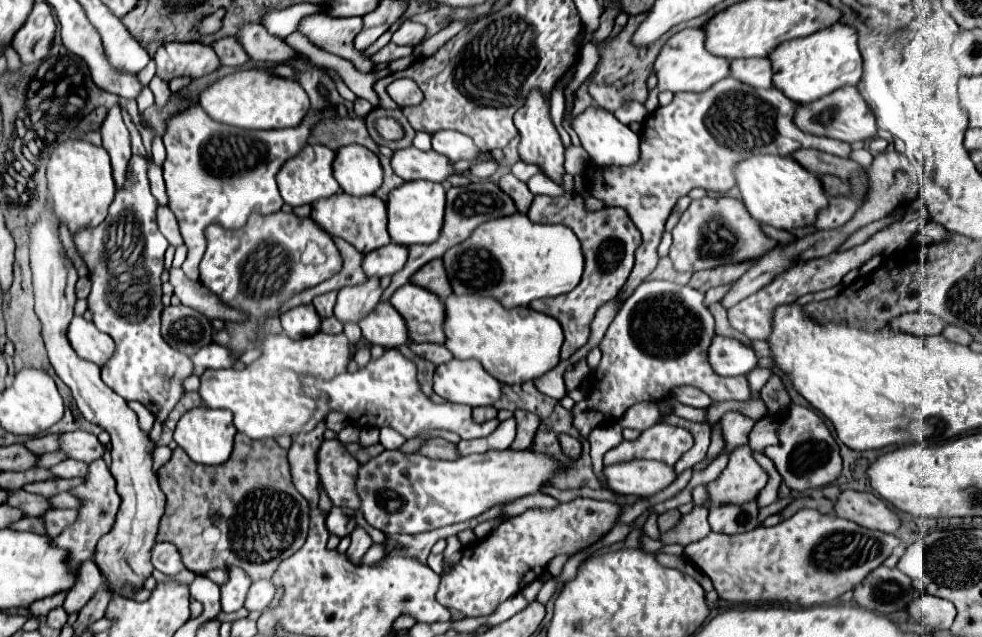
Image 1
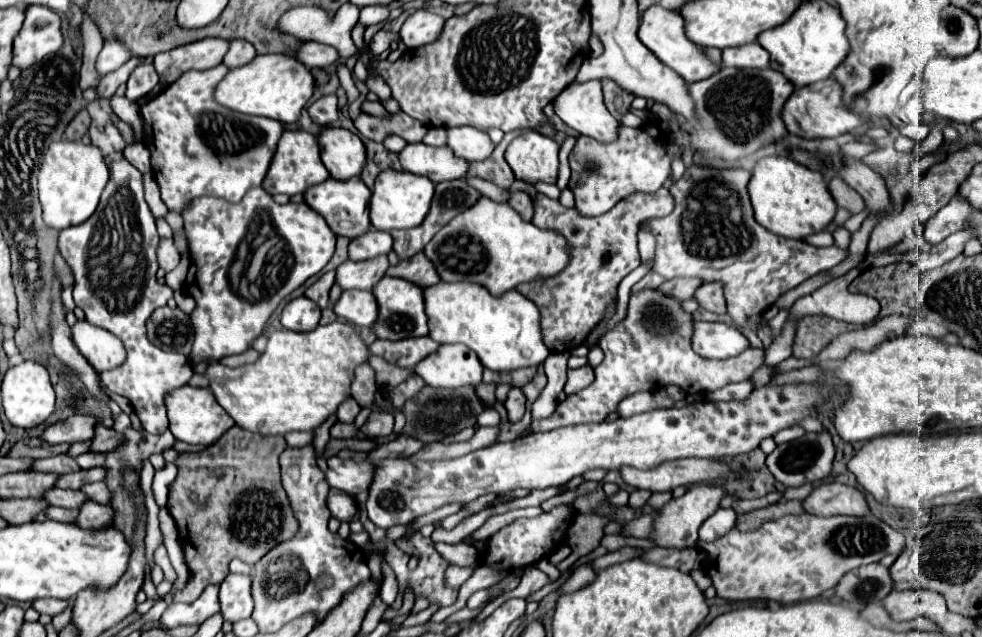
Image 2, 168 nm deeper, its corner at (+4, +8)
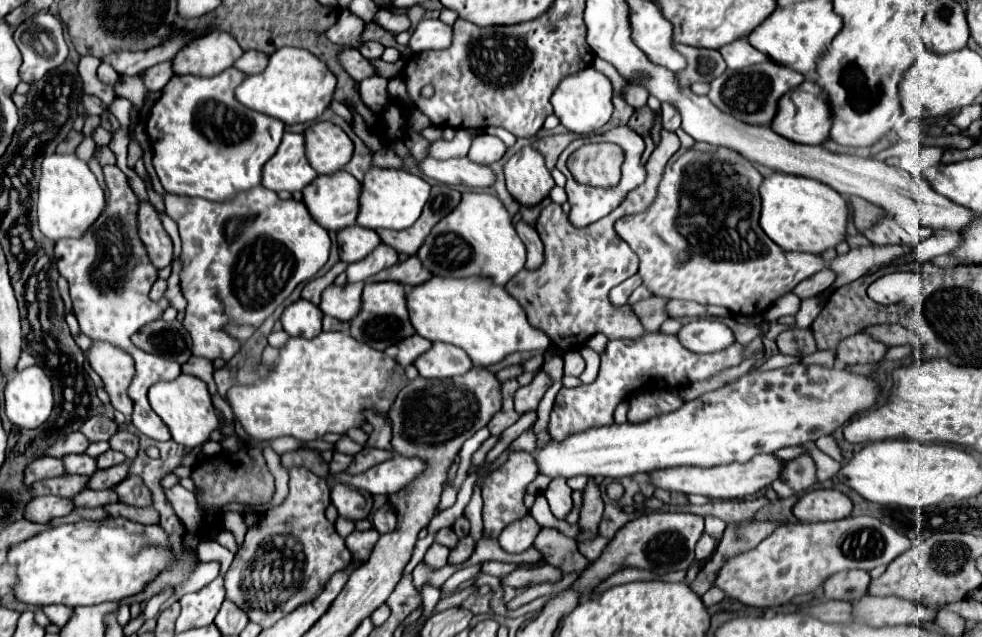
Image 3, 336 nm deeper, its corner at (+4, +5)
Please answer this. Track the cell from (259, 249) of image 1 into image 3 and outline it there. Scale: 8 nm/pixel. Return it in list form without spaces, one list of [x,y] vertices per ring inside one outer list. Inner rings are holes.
[[[258,185],[252,191],[240,191],[230,201],[208,203],[200,197],[184,197],[166,193],[166,215],[176,221],[182,239],[182,269],[180,287],[188,301],[184,327],[192,337],[192,353],[206,359],[232,359],[240,341],[222,331],[224,325],[254,325],[260,327],[274,309],[294,291],[294,287],[306,279],[312,279],[322,265],[328,261],[330,237],[324,227],[320,227],[304,207],[302,201],[286,199],[282,201],[274,191]]]

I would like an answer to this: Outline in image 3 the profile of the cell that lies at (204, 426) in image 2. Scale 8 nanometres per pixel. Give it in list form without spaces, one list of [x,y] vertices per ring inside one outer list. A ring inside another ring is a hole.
[[[180,373],[172,381],[154,383],[148,389],[148,401],[150,401],[152,409],[156,411],[156,415],[172,431],[172,439],[176,443],[184,445],[184,447],[190,447],[190,449],[200,447],[202,443],[206,443],[210,439],[210,433],[220,425],[206,383],[202,379],[198,379],[198,377],[194,377],[194,375]]]

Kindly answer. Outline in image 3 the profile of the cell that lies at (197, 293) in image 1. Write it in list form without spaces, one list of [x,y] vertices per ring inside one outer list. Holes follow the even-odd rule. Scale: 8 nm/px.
[[[140,201],[138,207],[138,235],[146,247],[150,263],[156,269],[172,263],[172,239],[164,231],[156,209],[148,201]]]

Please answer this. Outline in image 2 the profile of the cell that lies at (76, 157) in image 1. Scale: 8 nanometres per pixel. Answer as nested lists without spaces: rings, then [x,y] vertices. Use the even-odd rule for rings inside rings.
[[[68,140],[52,142],[42,158],[38,172],[38,190],[44,222],[56,230],[64,230],[68,226],[86,222],[94,214],[108,178],[110,172],[104,162],[104,154],[94,144],[86,146],[82,142]]]

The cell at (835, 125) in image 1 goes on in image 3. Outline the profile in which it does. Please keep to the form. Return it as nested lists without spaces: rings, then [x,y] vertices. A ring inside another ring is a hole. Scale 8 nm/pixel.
[[[804,81],[796,89],[788,91],[780,97],[776,115],[770,123],[770,129],[784,135],[786,139],[792,139],[792,143],[802,145],[820,145],[828,139],[828,131],[832,127],[832,113],[828,107],[828,101],[824,97],[824,91],[814,81]]]

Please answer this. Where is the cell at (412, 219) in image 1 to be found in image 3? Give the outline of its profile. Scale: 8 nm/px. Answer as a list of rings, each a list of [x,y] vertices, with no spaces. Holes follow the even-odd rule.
[[[372,167],[364,181],[362,181],[362,193],[360,193],[360,211],[356,217],[356,223],[360,227],[368,229],[406,229],[410,227],[422,213],[424,203],[428,201],[430,195],[430,185],[404,169],[378,169]]]

